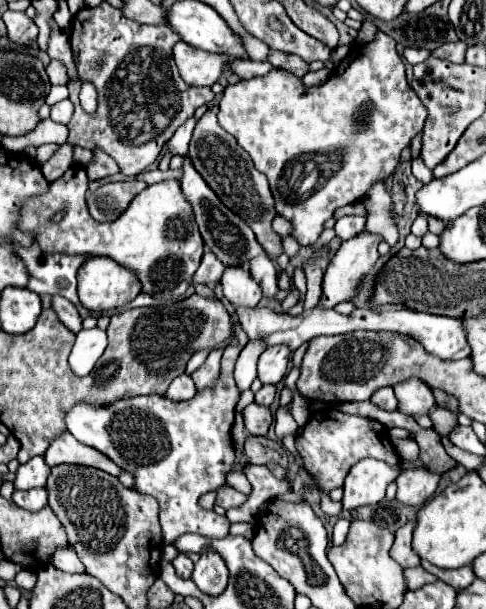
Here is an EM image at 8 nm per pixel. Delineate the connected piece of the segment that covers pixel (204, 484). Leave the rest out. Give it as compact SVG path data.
M231 344L221 360L221 380L209 392L197 392L189 402L171 402L165 396L135 396L111 406L95 408L77 404L67 412L67 430L85 446L91 446L111 458L117 466L135 476L141 494L151 494L161 506L163 542L171 544L185 532L207 538L225 538L229 520L213 510L203 510L197 500L201 494L225 484L225 474L233 468L235 450L231 438L233 414L239 402L239 388L233 378L241 348Z

